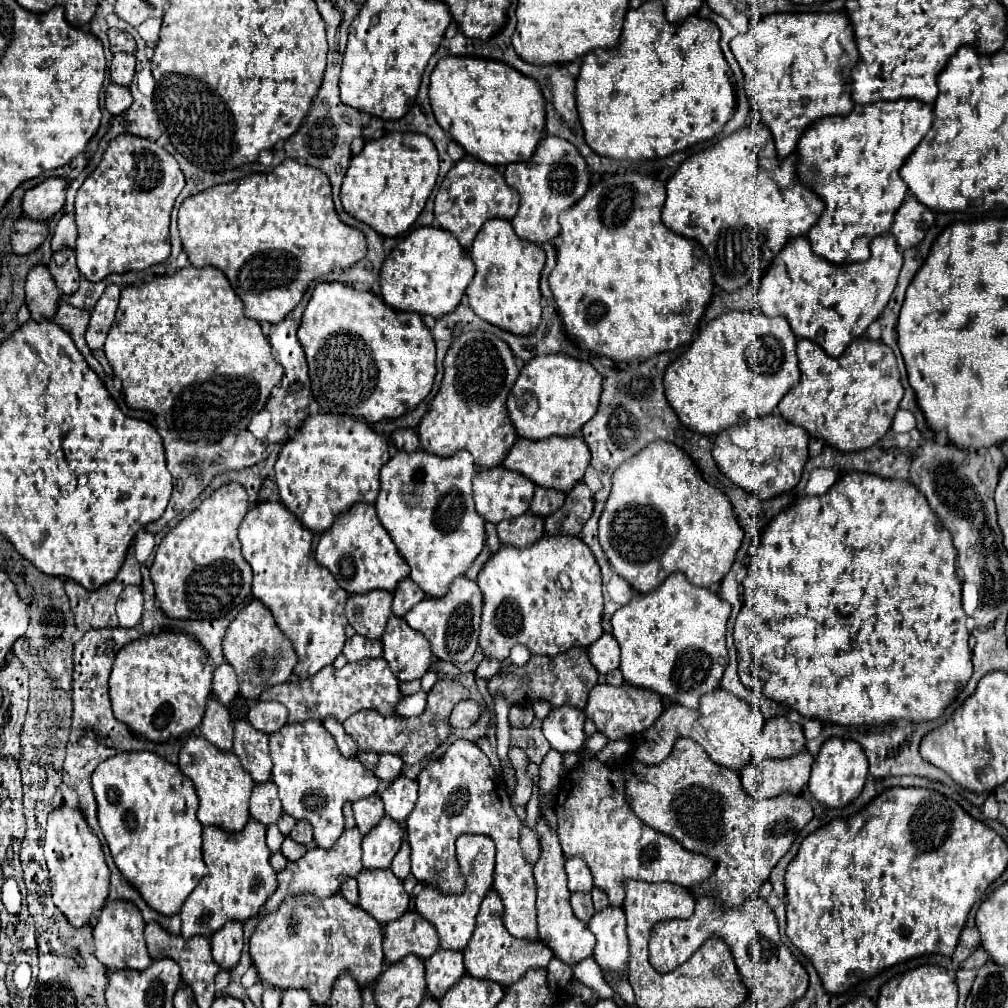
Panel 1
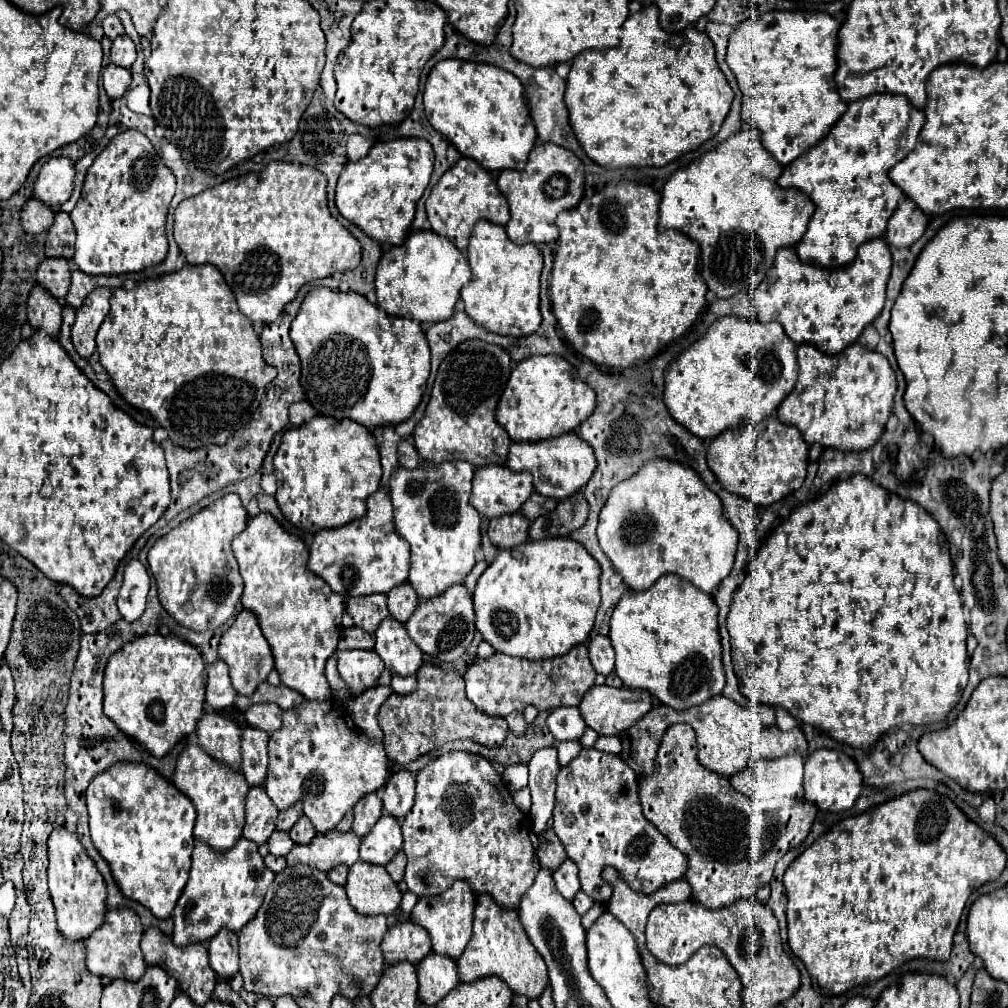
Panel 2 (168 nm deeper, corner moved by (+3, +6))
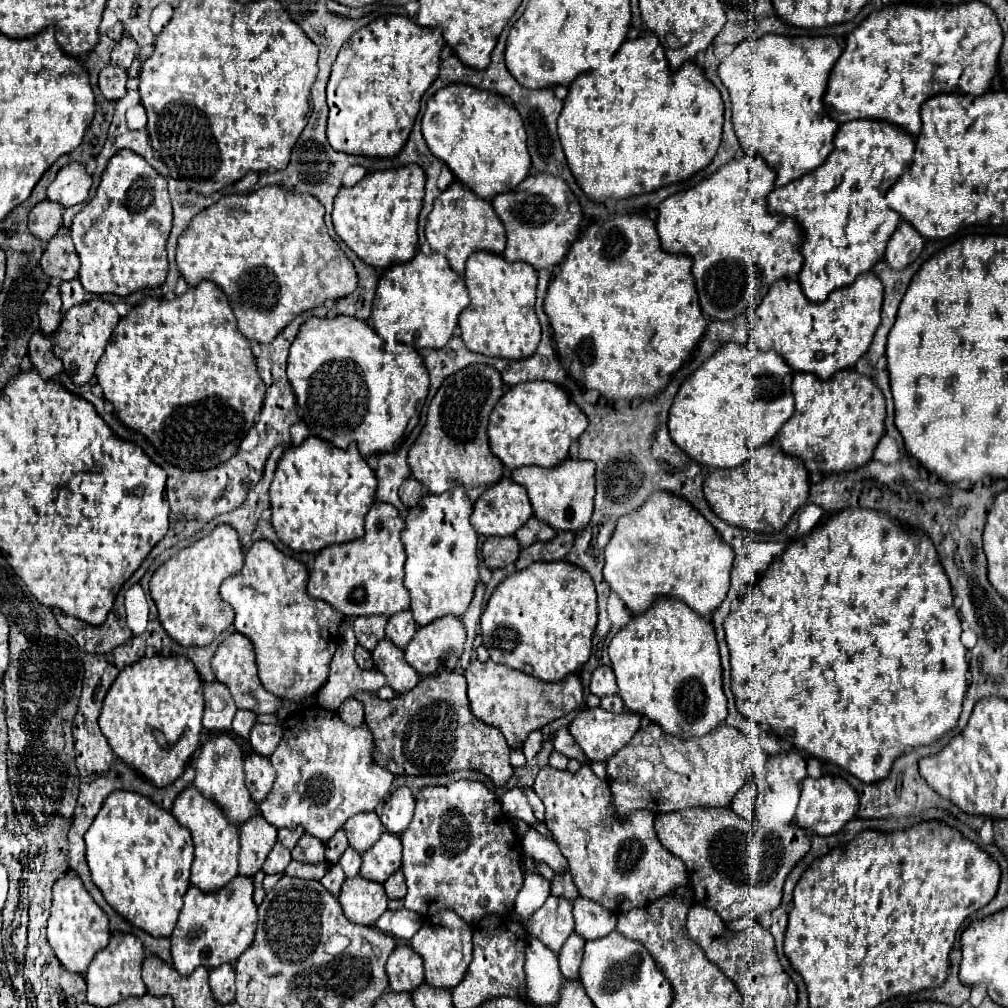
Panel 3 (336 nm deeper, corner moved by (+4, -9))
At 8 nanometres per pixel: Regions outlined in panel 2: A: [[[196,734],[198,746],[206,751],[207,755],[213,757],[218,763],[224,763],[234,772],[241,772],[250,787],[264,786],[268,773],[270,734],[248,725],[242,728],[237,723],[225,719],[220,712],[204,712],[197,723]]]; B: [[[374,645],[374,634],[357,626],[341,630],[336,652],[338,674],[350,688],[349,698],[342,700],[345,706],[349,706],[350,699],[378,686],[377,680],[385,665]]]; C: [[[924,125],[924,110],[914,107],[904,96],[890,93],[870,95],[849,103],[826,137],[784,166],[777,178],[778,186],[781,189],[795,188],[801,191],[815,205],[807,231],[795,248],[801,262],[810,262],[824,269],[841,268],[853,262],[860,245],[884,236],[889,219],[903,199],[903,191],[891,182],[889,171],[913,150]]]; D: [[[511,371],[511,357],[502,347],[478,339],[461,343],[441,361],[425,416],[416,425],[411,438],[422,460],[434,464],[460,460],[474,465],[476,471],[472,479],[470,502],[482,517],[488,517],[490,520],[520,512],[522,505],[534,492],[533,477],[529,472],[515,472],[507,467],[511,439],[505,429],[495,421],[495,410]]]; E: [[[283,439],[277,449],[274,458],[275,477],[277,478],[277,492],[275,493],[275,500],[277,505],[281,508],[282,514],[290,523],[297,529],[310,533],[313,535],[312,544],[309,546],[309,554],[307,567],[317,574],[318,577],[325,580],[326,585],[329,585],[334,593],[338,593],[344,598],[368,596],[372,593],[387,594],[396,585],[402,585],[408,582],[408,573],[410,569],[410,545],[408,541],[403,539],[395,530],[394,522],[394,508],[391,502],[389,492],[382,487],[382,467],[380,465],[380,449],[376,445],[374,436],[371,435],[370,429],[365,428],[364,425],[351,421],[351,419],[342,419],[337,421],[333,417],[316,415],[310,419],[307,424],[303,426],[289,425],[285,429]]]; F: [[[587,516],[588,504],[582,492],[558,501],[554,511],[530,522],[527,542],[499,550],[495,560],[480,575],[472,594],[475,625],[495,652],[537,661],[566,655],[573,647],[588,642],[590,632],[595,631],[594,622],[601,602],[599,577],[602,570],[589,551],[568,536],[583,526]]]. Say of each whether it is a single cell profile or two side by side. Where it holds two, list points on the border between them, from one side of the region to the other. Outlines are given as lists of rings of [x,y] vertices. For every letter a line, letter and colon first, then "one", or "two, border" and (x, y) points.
A: two, border (242, 728), (240, 750), (240, 771)
B: two, border (338, 650), (353, 648), (373, 650)
C: one
D: two, border (506, 464), (491, 463), (476, 468)
E: two, border (381, 487), (365, 501), (366, 509), (363, 516), (335, 528), (323, 528), (313, 535)
F: two, border (567, 536), (548, 537), (529, 540)

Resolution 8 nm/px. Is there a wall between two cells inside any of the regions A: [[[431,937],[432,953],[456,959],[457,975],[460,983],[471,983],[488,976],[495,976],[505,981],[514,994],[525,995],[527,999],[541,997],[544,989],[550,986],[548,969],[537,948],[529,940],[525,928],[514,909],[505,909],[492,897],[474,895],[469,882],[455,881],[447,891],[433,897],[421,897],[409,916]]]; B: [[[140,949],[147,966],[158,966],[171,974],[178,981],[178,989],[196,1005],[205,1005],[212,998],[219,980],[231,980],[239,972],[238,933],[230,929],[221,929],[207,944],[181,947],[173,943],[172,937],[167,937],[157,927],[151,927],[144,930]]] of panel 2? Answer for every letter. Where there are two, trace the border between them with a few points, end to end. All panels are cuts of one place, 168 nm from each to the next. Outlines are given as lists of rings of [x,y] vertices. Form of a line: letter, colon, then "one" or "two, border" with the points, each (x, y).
A: two, border (476, 896), (474, 899), (471, 936), (456, 960)
B: two, border (206, 944), (207, 960), (219, 979)

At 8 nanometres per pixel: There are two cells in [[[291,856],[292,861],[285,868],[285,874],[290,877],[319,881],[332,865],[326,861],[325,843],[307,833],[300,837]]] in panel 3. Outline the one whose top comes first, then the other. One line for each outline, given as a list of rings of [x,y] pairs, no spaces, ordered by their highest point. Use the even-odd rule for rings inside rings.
[[[304,833],[291,850],[291,856],[296,862],[319,864],[326,861],[325,843],[316,839],[315,836]]]
[[[292,859],[288,867],[285,868],[285,874],[290,877],[319,881],[325,876],[328,868],[331,868],[331,865],[330,861],[319,862],[319,864],[307,864],[296,862],[296,860]]]

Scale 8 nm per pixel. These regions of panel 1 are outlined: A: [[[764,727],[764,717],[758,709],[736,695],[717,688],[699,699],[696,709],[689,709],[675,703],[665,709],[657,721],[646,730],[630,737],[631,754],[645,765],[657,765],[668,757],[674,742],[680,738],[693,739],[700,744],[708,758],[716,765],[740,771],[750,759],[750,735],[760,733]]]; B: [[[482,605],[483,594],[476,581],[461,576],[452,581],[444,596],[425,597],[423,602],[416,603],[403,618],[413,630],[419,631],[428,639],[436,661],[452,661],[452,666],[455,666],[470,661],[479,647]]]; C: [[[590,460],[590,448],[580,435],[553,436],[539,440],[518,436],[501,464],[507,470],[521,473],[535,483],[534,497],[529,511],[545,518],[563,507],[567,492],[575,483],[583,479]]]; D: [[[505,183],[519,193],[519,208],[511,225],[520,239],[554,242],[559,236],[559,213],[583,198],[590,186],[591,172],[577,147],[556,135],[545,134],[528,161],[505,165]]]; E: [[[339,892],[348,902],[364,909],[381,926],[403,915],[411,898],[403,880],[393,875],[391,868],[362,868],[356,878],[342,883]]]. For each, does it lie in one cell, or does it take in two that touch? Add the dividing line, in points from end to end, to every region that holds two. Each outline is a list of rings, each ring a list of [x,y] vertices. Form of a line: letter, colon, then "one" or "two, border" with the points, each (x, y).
A: one
B: one
C: two, border (535, 485), (540, 484), (566, 492)
D: one
E: two, border (356, 878), (358, 892), (359, 905)

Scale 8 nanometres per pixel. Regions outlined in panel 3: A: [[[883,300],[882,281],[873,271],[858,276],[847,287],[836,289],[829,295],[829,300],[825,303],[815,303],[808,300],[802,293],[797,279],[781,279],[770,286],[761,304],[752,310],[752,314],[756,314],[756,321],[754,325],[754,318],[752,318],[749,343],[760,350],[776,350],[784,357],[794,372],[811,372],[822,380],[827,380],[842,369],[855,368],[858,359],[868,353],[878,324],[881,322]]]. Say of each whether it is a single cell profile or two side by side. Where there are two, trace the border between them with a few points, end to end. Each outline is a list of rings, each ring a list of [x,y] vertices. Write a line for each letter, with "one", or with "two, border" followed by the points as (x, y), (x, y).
A: one

